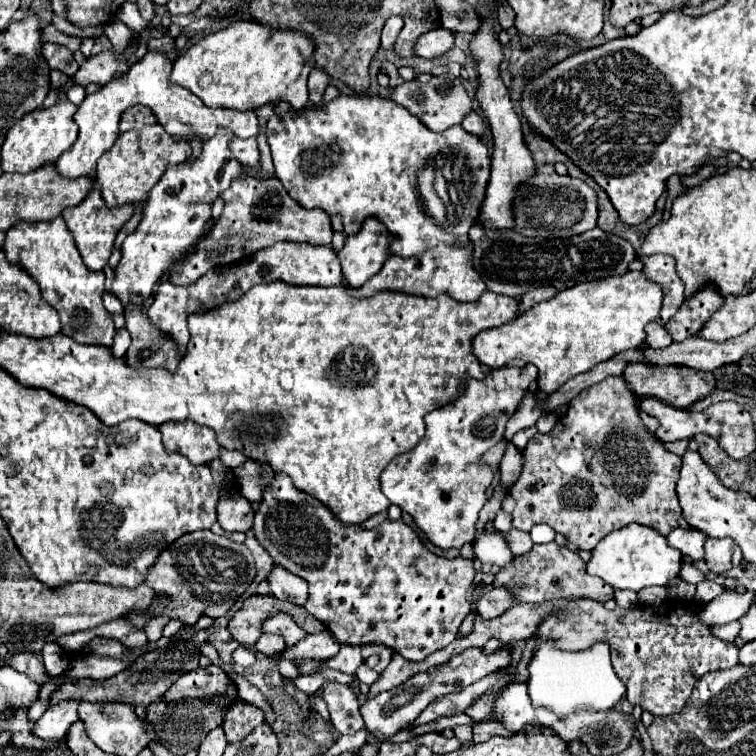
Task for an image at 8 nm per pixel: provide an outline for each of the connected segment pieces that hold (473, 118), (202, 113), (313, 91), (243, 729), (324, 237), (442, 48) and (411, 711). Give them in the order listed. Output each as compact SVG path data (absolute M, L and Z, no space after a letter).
M469 112L469 114L463 118L461 126L463 126L467 132L475 134L475 136L483 136L483 134L485 134L485 130L487 130L485 120L483 120L477 112Z
M149 50L145 58L129 68L129 72L117 80L111 80L107 86L103 86L99 92L85 96L85 100L79 104L75 112L75 124L79 126L79 136L77 142L73 144L71 150L67 150L57 162L55 168L61 172L65 178L81 178L89 176L95 178L95 166L97 160L115 144L117 132L119 132L119 118L121 114L131 108L131 106L147 106L155 116L157 122L165 128L165 132L175 138L175 140L209 140L215 136L217 128L227 128L239 138L251 138L257 136L257 116L255 112L237 112L237 110L227 110L227 108L207 108L195 94L181 86L171 86L169 84L169 74L171 74L171 60L165 58L157 50Z
M317 68L311 72L311 76L307 78L309 102L311 102L311 104L321 104L321 98L323 98L323 92L325 92L329 80L331 80L331 78L329 78L325 72L317 70Z
M241 700L233 702L233 706L229 706L223 716L223 730L225 730L227 742L233 744L243 740L261 722L263 722L263 712L259 708Z
M239 176L231 182L231 188L223 190L223 196L219 196L225 206L221 216L215 220L211 230L205 232L203 240L195 244L195 252L187 254L187 260L179 260L175 268L169 272L169 280L175 286L187 286L199 280L207 270L217 266L227 266L231 262L237 262L253 252L259 252L275 242L305 242L313 246L329 246L331 244L331 220L327 212L323 210L305 210L279 184L277 178L249 178Z
M437 28L419 36L419 40L415 42L415 56L439 58L451 48L453 48L453 34L445 28Z
M469 648L469 650L461 652L459 656L453 656L447 664L443 664L443 666L439 666L435 670L429 670L429 672L421 672L421 674L413 676L411 680L407 680L405 684L401 684L397 688L391 688L387 692L377 694L375 698L367 700L367 704L363 704L363 708L361 708L365 728L375 734L377 742L383 742L383 740L395 736L397 732L401 732L403 728L407 728L409 724L413 724L413 720L435 698L439 698L443 694L459 692L459 690L467 688L471 682L477 682L479 678L487 676L487 674L499 670L499 668L509 666L509 662L511 662L511 658L509 658L509 654L505 650L497 650L497 652L489 654L489 656L485 656L481 648Z

